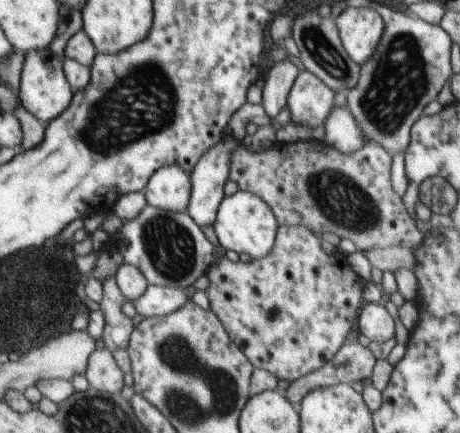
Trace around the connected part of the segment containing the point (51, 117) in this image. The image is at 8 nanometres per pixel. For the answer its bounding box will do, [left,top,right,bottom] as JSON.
[18,49,75,126]

